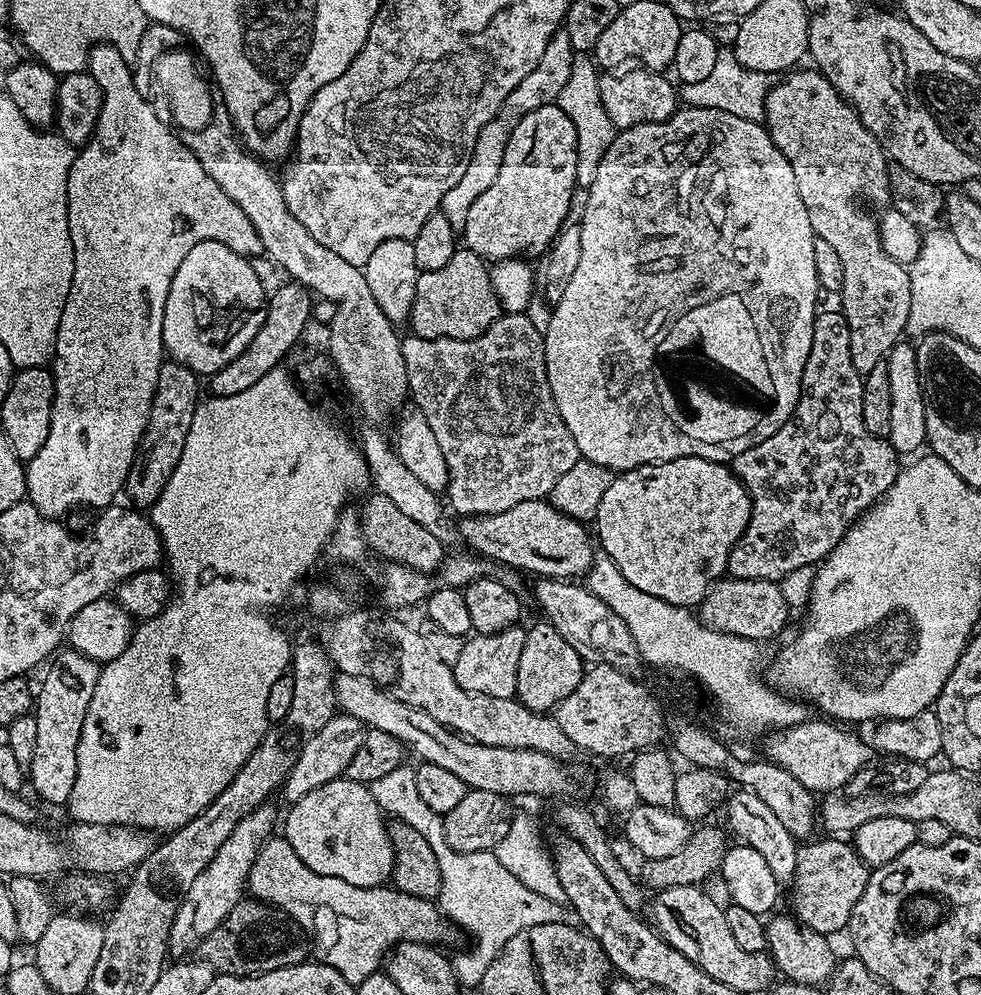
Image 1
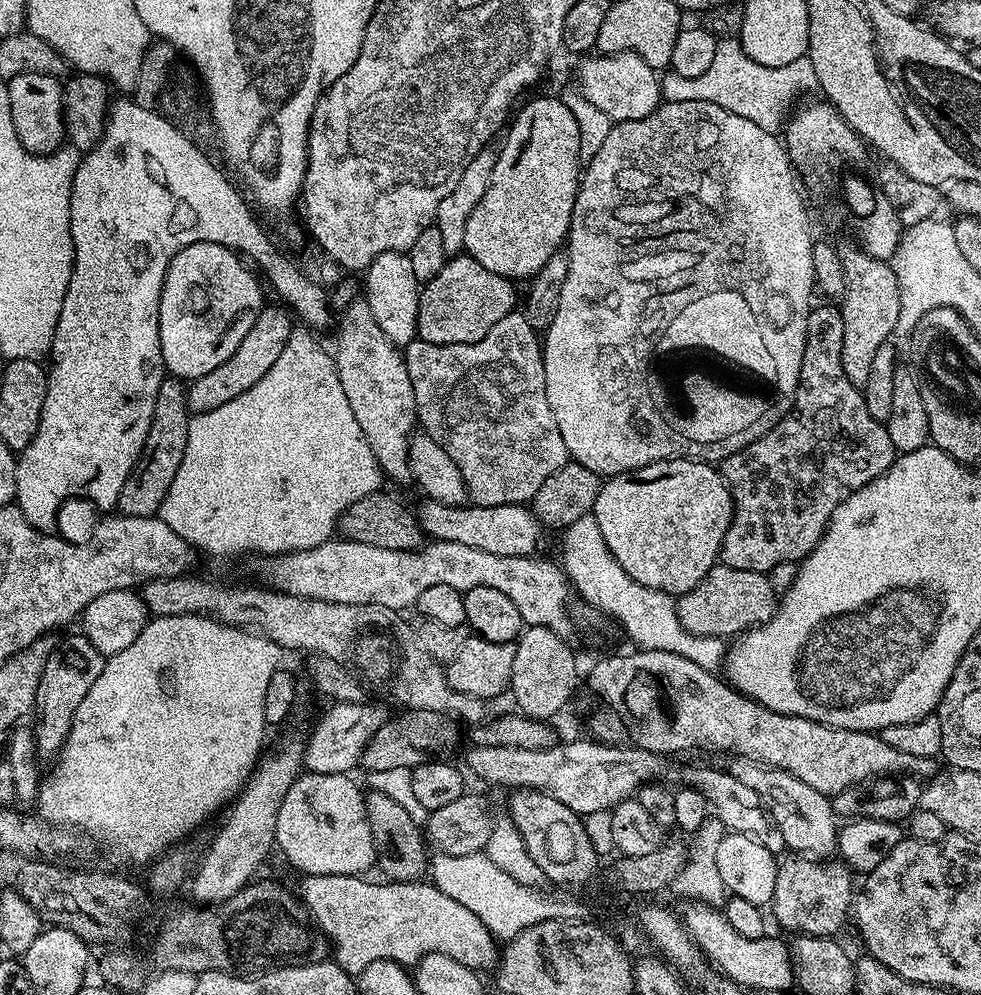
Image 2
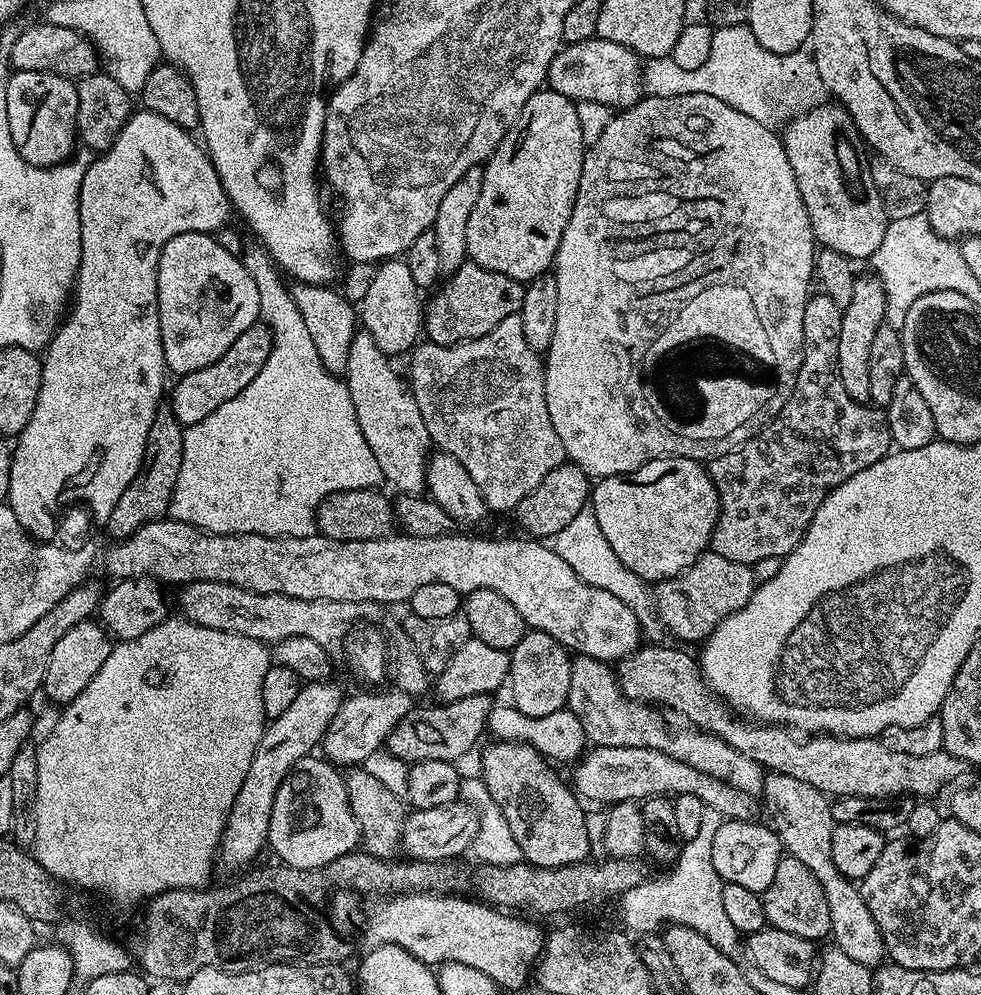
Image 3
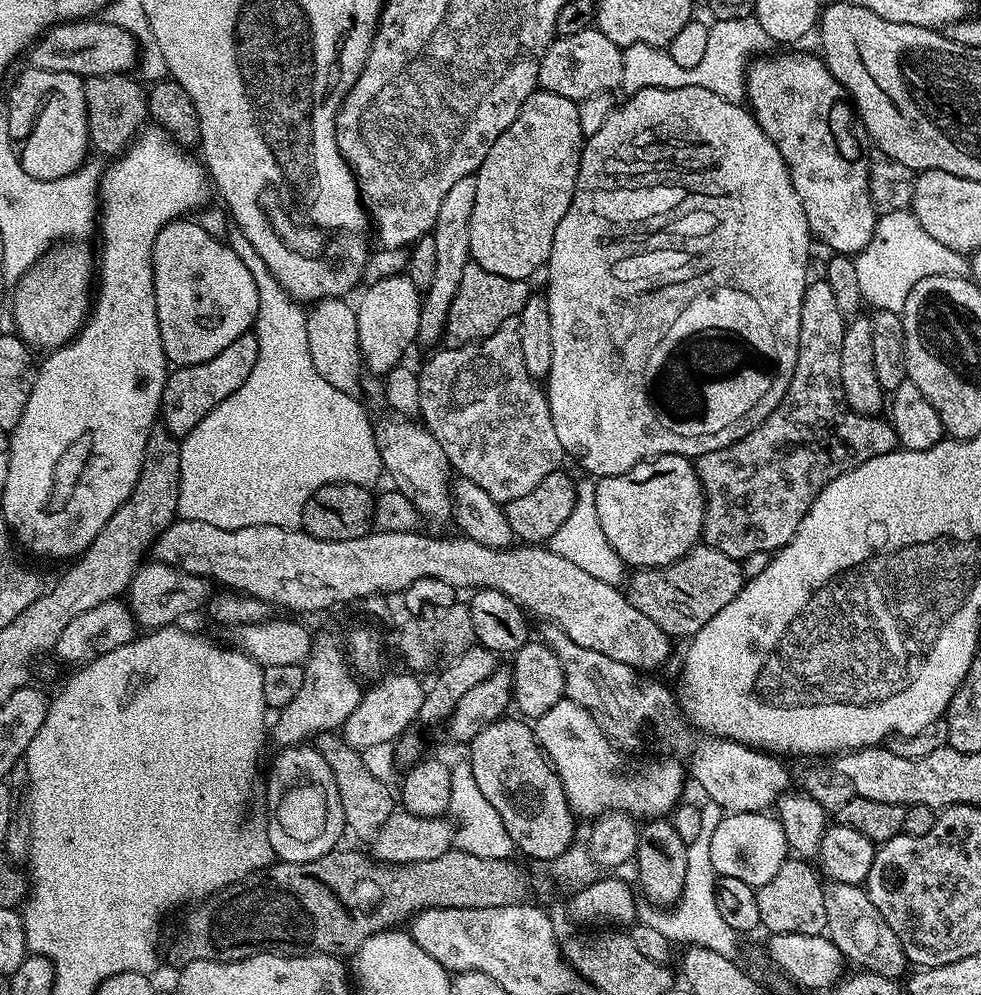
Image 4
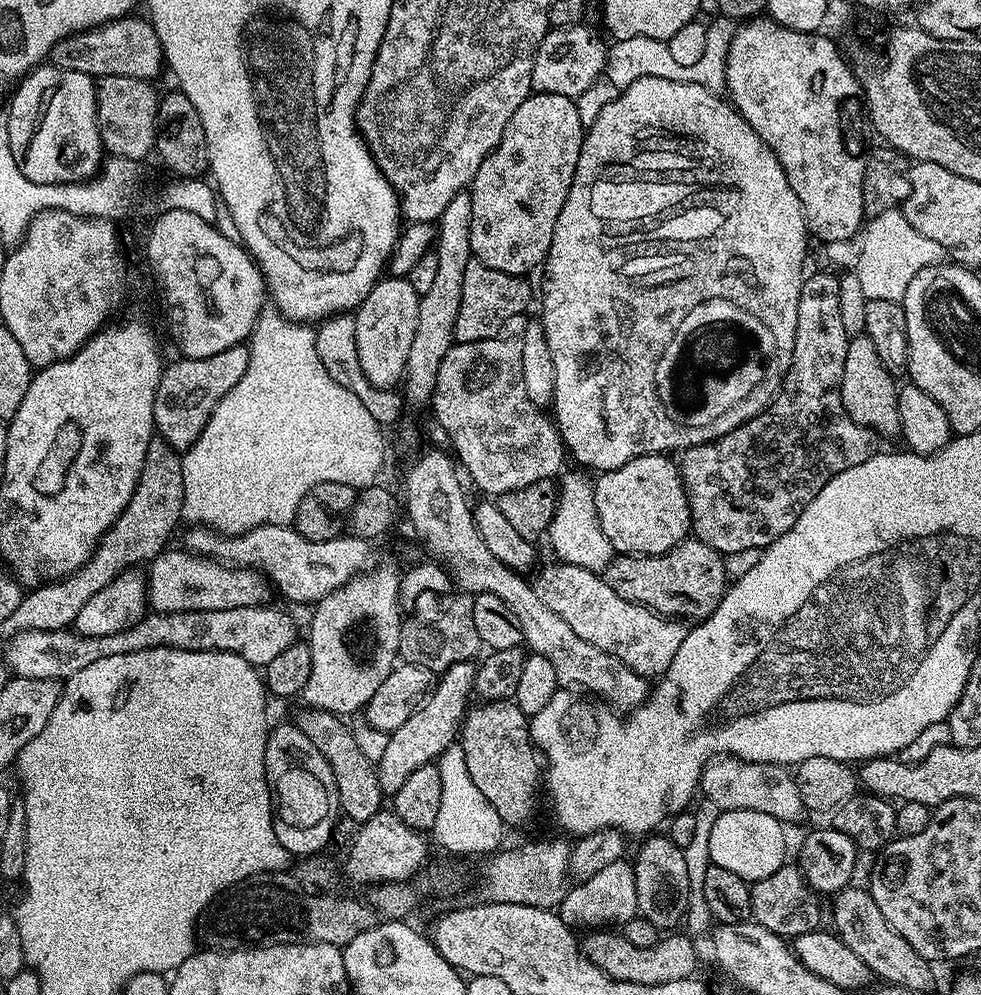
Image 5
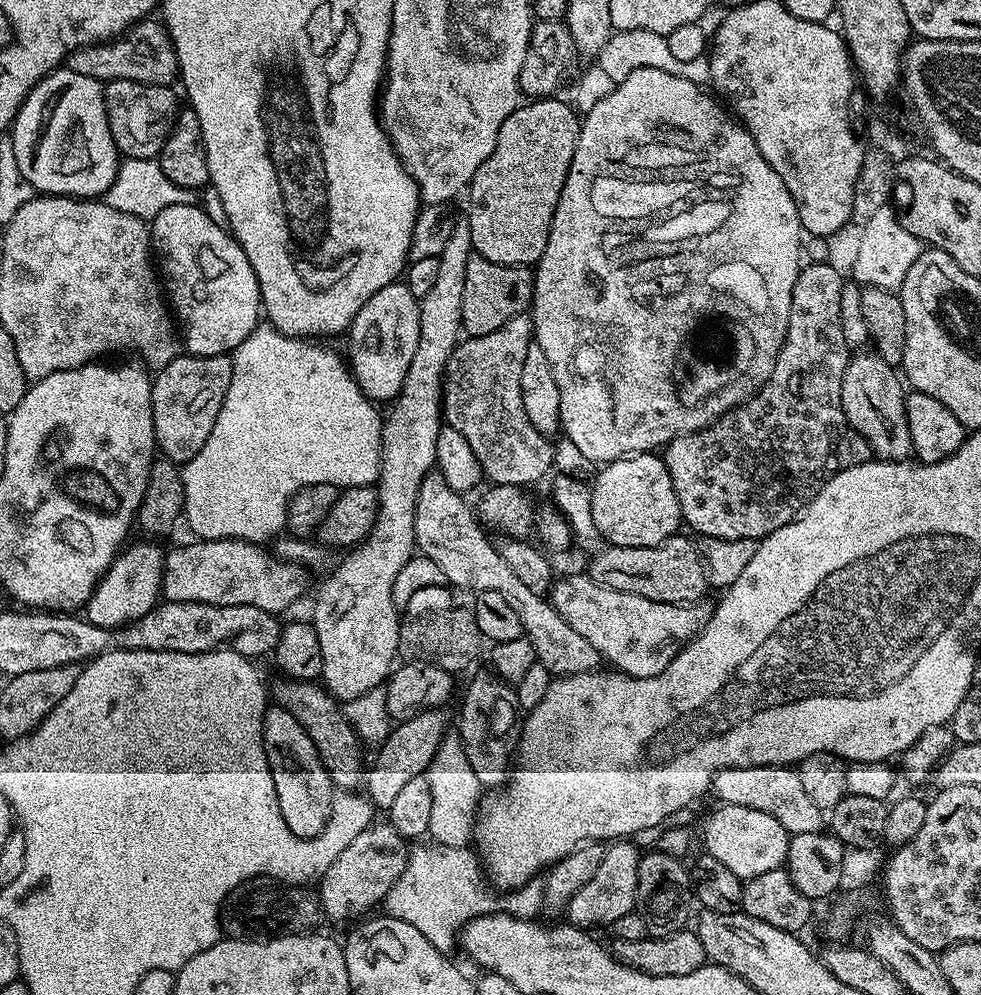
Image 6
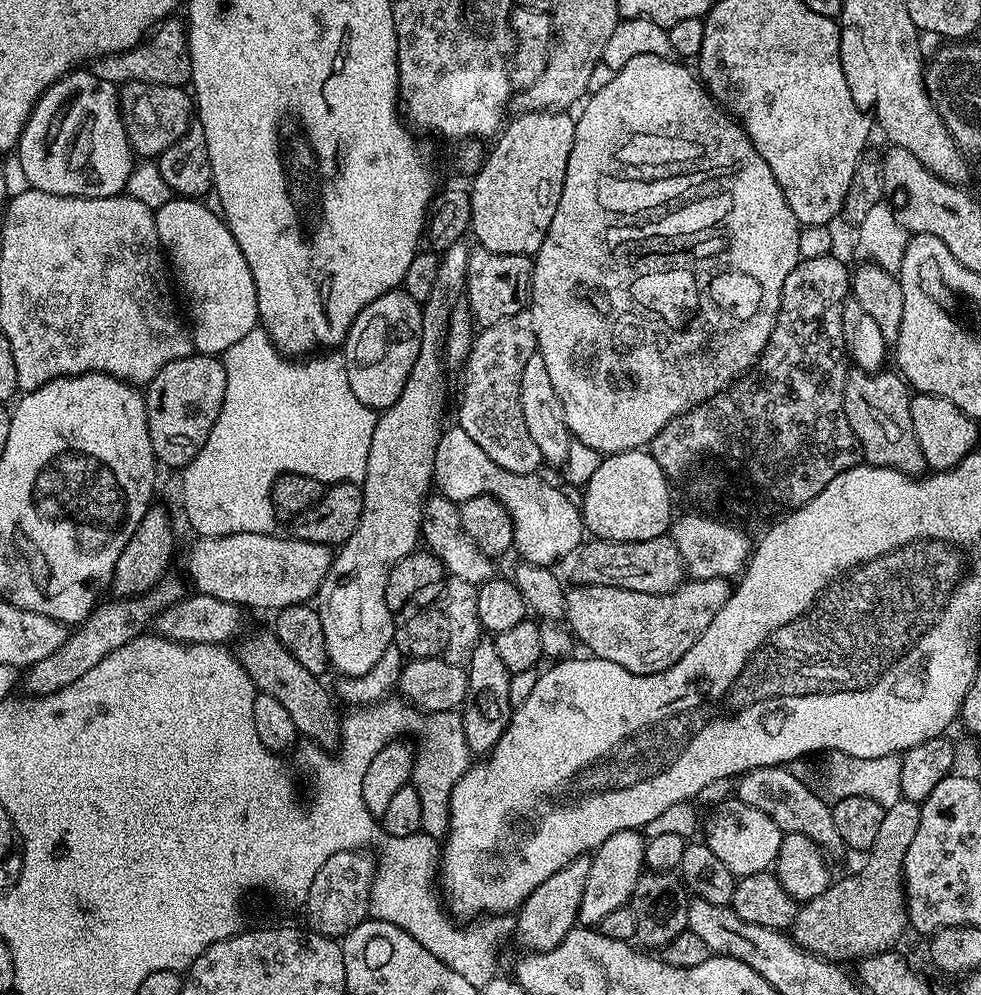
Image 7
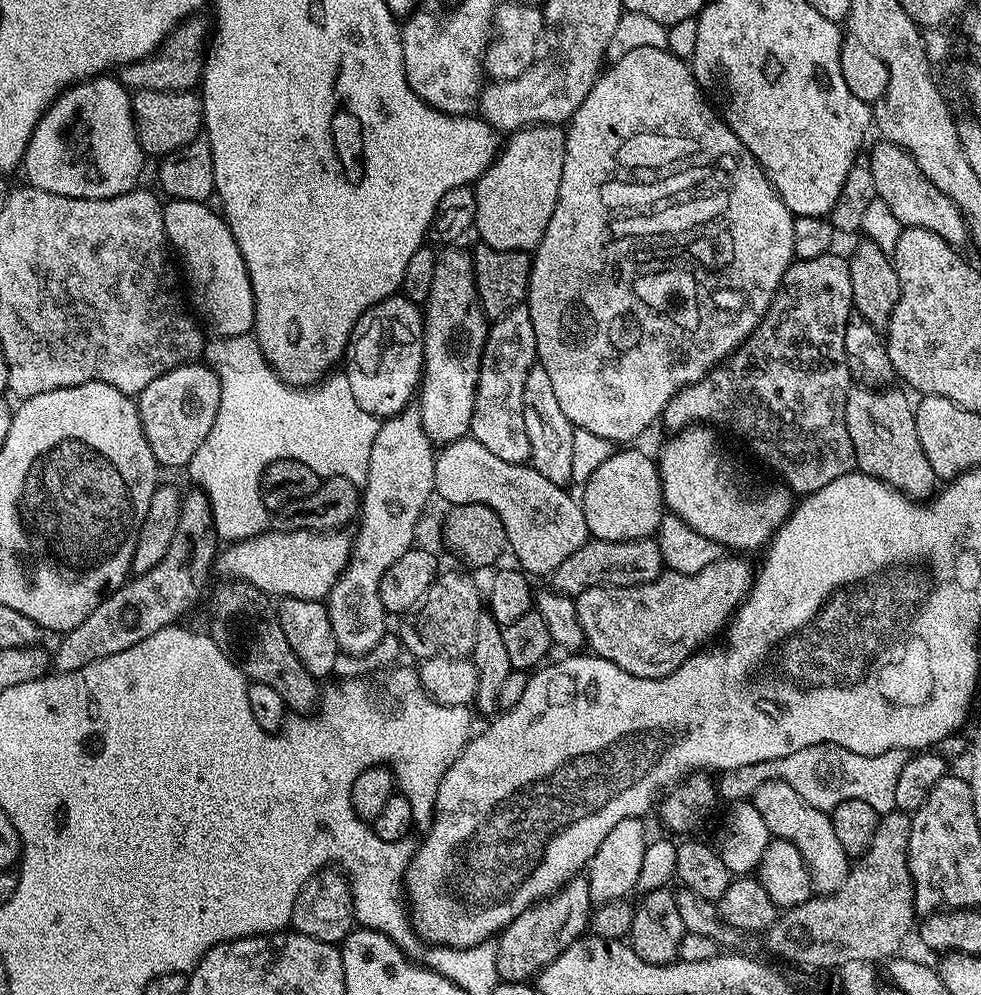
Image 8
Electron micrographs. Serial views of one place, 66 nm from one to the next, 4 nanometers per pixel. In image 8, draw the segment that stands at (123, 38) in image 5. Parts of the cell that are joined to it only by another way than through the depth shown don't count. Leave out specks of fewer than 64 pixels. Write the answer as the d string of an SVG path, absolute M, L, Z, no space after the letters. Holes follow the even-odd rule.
M196 14L178 25L164 43L152 53L133 64L119 69L118 79L129 90L162 90L163 92L190 92L201 83L204 75L206 41L210 36L210 24Z

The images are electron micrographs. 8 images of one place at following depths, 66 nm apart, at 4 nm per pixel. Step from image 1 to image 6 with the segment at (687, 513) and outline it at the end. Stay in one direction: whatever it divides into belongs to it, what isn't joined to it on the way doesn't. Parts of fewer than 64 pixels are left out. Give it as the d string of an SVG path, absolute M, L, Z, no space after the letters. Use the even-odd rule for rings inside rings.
M642 452L611 460L595 473L590 487L594 526L598 526L611 546L660 546L681 531L678 494L674 494L674 482L670 482L670 474L659 455Z

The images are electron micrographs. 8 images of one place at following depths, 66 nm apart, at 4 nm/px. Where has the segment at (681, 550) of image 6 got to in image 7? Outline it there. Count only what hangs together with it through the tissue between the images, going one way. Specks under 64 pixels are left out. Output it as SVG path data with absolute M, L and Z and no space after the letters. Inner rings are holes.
M668 534L650 538L646 542L614 542L592 538L579 549L575 560L576 569L572 576L577 585L614 586L638 590L642 594L666 594L679 588L686 579L683 558Z

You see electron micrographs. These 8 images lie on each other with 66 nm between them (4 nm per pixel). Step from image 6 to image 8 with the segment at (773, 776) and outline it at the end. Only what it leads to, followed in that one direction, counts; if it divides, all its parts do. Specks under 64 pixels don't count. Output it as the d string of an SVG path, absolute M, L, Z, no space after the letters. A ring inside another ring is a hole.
M767 780L755 791L752 797L755 808L762 814L770 833L777 839L794 842L810 870L813 889L817 893L827 894L838 890L846 882L850 857L842 850L835 836L832 817L808 802L785 780Z

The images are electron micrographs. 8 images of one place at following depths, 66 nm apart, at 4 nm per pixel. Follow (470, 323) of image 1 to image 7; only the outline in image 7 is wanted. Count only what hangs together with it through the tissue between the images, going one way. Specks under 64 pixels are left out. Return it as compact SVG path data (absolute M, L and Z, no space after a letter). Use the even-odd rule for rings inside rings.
M479 246L469 247L462 296L468 313L481 329L494 326L494 322L502 322L502 318L510 318L510 314L518 314L529 307L532 294L532 262L531 256L494 254L494 250Z

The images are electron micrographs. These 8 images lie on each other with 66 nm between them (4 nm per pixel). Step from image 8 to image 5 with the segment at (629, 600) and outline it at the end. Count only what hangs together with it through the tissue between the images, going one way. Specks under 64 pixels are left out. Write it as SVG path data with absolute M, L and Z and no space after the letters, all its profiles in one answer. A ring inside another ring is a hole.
M551 563L544 569L541 567L535 573L536 580L531 581L538 598L546 602L546 606L550 606L554 614L559 614L569 624L570 630L578 634L578 638L586 638L590 646L598 646L598 650L618 658L618 662L630 666L630 670L634 670L639 676L663 676L670 662L674 662L674 654L678 654L678 646L682 646L682 638L686 638L688 628L680 625L683 623L679 619L659 616L645 604L618 598L618 594L610 590L603 575L582 566Z

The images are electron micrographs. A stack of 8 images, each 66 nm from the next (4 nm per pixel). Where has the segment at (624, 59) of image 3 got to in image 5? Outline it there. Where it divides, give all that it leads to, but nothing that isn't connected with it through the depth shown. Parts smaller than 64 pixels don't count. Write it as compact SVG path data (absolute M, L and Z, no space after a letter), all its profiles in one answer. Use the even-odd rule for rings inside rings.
M581 22L569 28L549 27L536 51L532 67L532 91L546 94L562 94L578 97L595 80L604 76L604 64L608 61L608 48L600 41L598 33Z

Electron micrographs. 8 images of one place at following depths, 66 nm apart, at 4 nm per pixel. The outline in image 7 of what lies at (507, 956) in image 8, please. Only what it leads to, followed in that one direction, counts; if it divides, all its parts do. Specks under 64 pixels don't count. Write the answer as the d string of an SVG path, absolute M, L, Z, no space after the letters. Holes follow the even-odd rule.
M585 854L574 858L569 864L562 866L562 870L550 874L550 878L546 878L546 882L538 886L538 890L534 890L526 897L518 909L515 930L515 935L520 936L521 942L526 946L525 949L533 952L550 950L558 946L562 938L566 938L569 930L577 927L579 906L585 893L586 882L590 879L591 866L591 855Z

